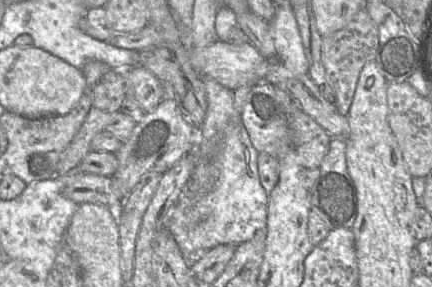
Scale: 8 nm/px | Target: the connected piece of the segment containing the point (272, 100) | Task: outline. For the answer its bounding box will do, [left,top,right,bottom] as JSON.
[241,81,332,169]

